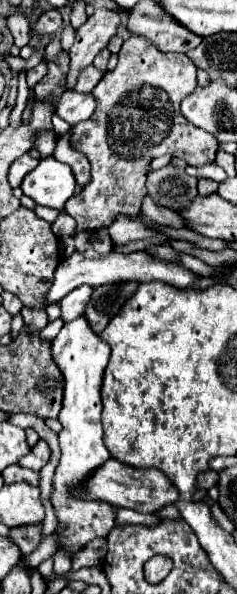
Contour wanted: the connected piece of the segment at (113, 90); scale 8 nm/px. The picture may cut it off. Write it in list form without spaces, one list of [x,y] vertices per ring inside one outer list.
[[[132,35],[130,39],[124,41],[118,53],[116,69],[106,71],[100,83],[92,91],[96,99],[94,115],[88,121],[82,121],[70,129],[70,145],[82,151],[92,165],[92,181],[82,189],[80,195],[70,197],[64,207],[64,211],[76,219],[76,231],[108,227],[118,213],[124,213],[130,217],[138,215],[142,197],[146,197],[148,163],[154,157],[160,157],[160,155],[180,157],[188,165],[196,165],[196,167],[214,163],[214,157],[218,151],[218,139],[198,129],[196,125],[190,125],[180,111],[182,99],[194,93],[194,89],[198,87],[196,73],[198,73],[198,67],[190,61],[186,53],[162,53],[160,49],[154,49],[154,45],[146,41],[146,37],[138,37],[138,35]]]

